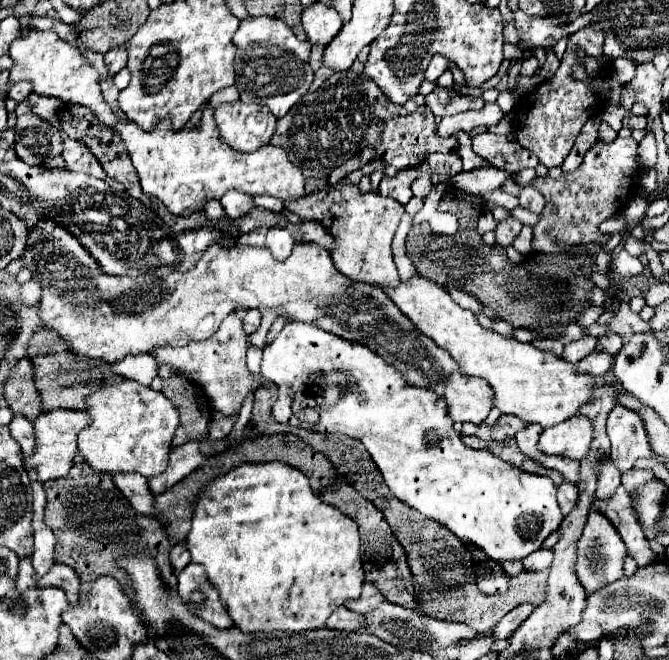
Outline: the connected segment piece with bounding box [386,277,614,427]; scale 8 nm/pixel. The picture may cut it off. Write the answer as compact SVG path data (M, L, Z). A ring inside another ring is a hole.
M414 277L408 283L400 283L400 287L386 291L386 295L426 337L458 361L462 375L478 375L490 383L494 391L492 405L502 413L550 427L578 415L580 405L590 401L592 385L614 385L614 379L608 379L606 375L592 377L576 373L572 363L546 351L538 351L532 343L520 343L512 337L484 329L472 311L462 309L452 301L446 289L426 277Z

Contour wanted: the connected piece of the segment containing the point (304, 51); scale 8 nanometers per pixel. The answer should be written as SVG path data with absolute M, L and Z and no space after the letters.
M274 17L242 19L232 41L236 45L234 67L240 101L268 107L274 117L286 115L314 81L314 71L308 65L310 43L296 39L284 21Z

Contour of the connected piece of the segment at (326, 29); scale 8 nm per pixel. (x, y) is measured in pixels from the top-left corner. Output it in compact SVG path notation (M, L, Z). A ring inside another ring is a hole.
M316 1L308 7L304 7L302 27L312 43L326 45L342 29L342 19L340 19L338 11L334 11L334 7Z

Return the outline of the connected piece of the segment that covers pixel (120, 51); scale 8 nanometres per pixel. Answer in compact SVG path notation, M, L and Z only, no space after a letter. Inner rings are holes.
M120 45L120 47L110 49L110 51L104 55L104 63L106 63L110 75L118 73L122 67L126 67L126 47Z

